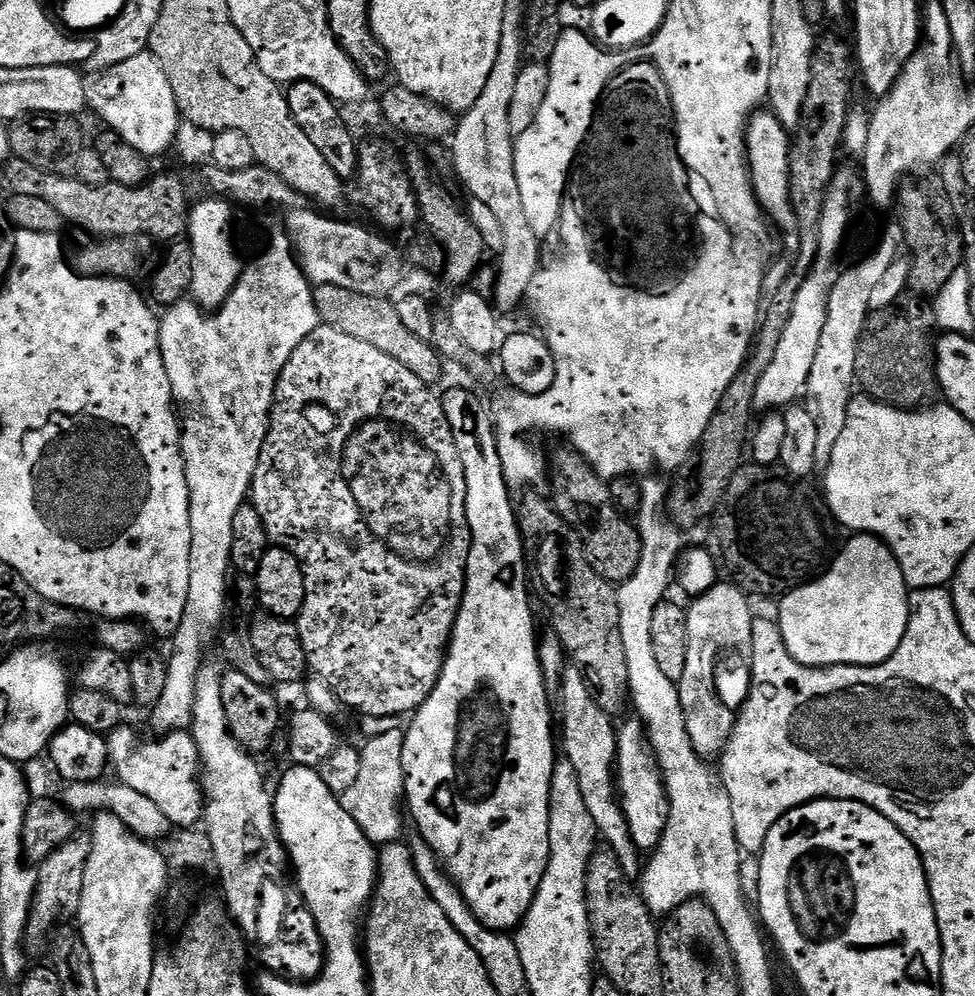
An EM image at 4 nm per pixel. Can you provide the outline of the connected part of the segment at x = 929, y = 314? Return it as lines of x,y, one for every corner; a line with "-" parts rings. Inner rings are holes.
905,294
890,307
872,312
858,342
859,387
873,400
892,408
916,410
927,405
938,388
932,336
937,328
933,305
915,294

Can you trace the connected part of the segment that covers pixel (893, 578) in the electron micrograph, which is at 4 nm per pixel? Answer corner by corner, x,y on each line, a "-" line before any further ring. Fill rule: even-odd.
856,534
851,539
852,541
841,552
839,549
835,553
834,559
827,565
823,575
800,588
795,588
790,593
792,617
789,620
779,621
782,642
786,642
790,658
794,658
802,666
811,668
833,668
839,664
878,666
886,662
886,658
890,658
894,650
898,650
906,634
910,589
902,578
902,570
894,554
879,536

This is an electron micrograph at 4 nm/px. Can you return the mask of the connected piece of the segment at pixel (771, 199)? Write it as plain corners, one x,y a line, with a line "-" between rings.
757,110
748,122
748,131
744,134
744,147
748,158
748,174
752,177
752,189
756,201
760,203
763,215
780,228
792,228
796,223
794,210
790,202
790,134
778,122
771,110

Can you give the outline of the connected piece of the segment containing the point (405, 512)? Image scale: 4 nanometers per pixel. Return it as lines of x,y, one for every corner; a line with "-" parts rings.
327,326
316,328
305,338
302,346
298,346
298,350
294,350
294,354
286,362
286,366
278,378
276,399
272,402
270,413
268,437
262,446
262,454
258,458
258,466
252,479
250,503
258,510
258,514
262,514
262,522
268,531
269,541
273,545
287,548
289,552
293,552
304,568
306,598
300,615
296,617
294,623
297,630
300,631
300,641
304,647
304,653
308,656
309,669
336,691
336,696
345,709
353,708
354,711
360,712
361,717
404,716
405,714
415,713
416,709
421,708
426,702
426,698
434,690
444,665
448,644
452,640
452,628
456,624
456,616
460,612
460,599
464,596
464,579
468,573
468,556
462,554
462,548
466,550
466,544
456,544
456,530
450,530
450,520
452,520
450,516
455,516
454,488
444,486
438,478
434,478
432,476
434,472
428,466
428,462
426,464
416,462
416,476
418,476
418,466
424,466
424,468
420,468
420,472
424,472
422,476
426,478
424,480
426,486
436,488
438,494
442,494
442,496
422,496
422,498
418,498
416,496
416,476
406,478
406,484
404,484
406,492
396,496
396,500
392,500
390,488
376,488
376,490
364,488
364,494
352,496
348,492
348,464
350,464
348,454
350,454
350,448
310,448
310,444
314,442
312,440
314,428
310,428
310,424
314,424
314,418
310,420
310,416
314,412
314,406
318,406
318,400
321,400
327,403
329,408
340,408
340,412
344,412
344,420
364,420
364,416
368,416
368,420
372,420
374,424
390,426
390,428
400,430
400,432
410,432
422,448
452,448
456,445
452,427
444,413
441,397
435,396
432,392
435,391
429,385
422,383
417,376
410,374
410,370
406,370
406,366
402,366
402,362
394,362
394,358
390,358
390,354
382,354
382,350
374,350
374,346
369,346
367,342
361,342
358,338
350,338
350,334
342,334
342,330
334,330

